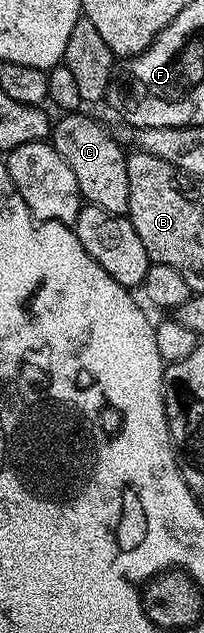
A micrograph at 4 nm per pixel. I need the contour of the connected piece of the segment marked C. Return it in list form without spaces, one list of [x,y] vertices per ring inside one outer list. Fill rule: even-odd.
[[[80,110],[60,115],[58,117],[60,120],[56,119],[51,125],[49,143],[55,147],[57,154],[61,154],[61,158],[65,158],[65,162],[69,165],[69,170],[73,170],[73,174],[77,178],[80,197],[86,203],[93,206],[101,206],[101,210],[109,210],[109,214],[127,216],[127,211],[129,210],[127,152],[125,148],[122,148],[124,145],[118,139],[115,141],[93,117],[86,116],[85,113],[86,111]]]

